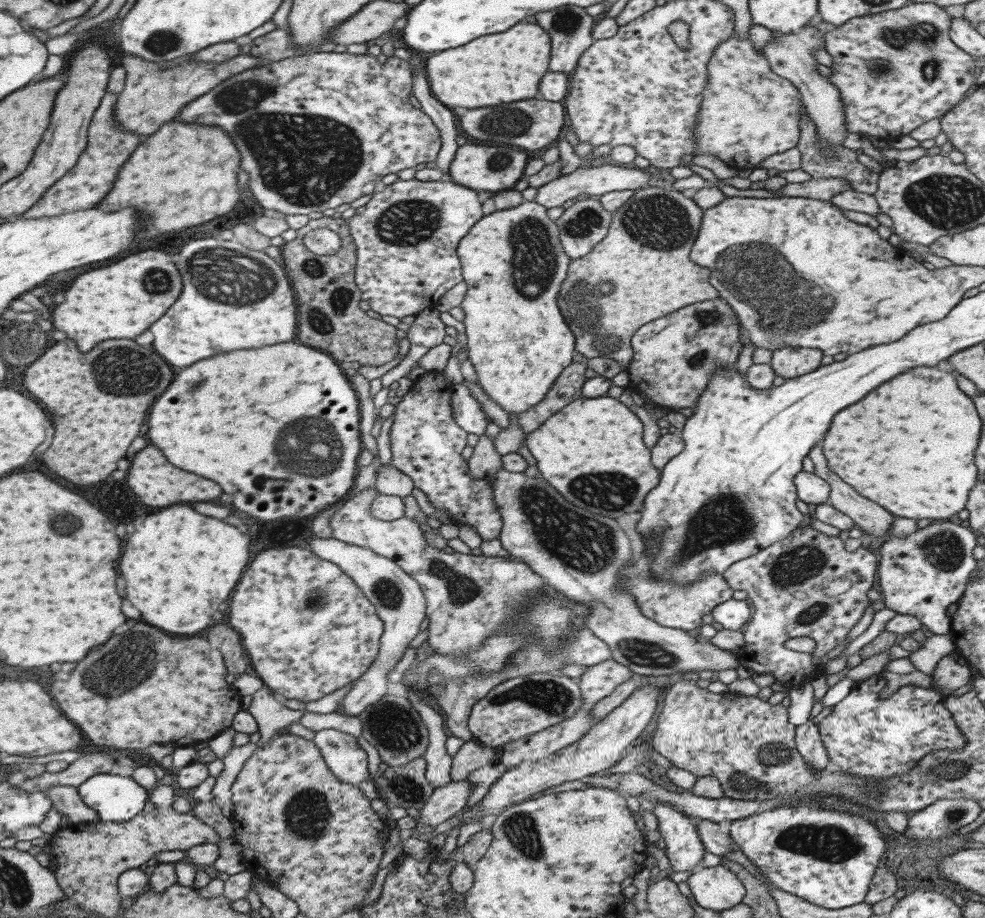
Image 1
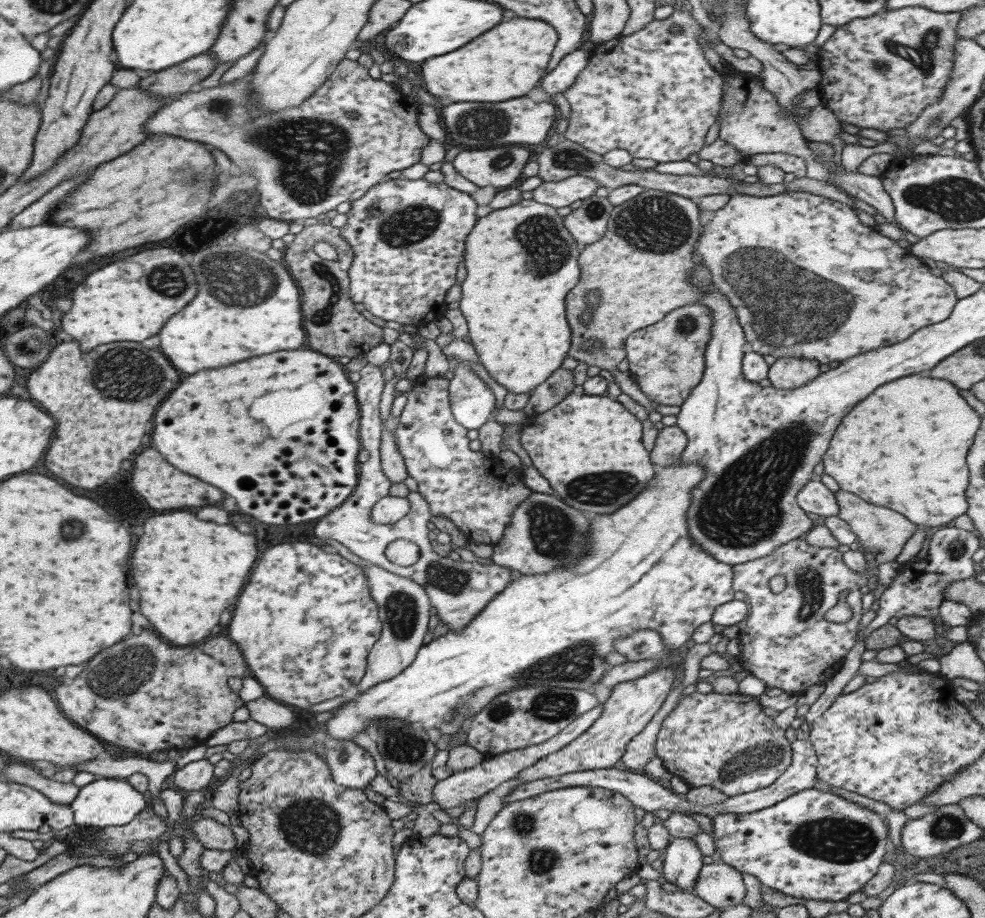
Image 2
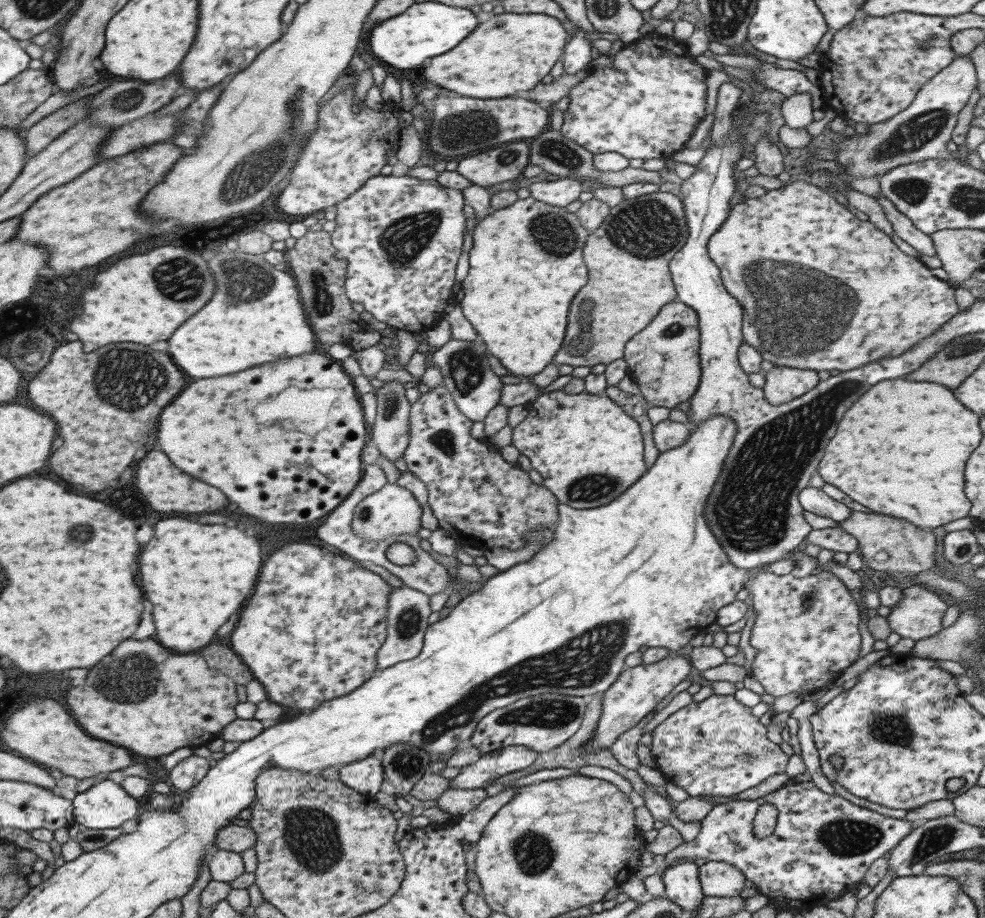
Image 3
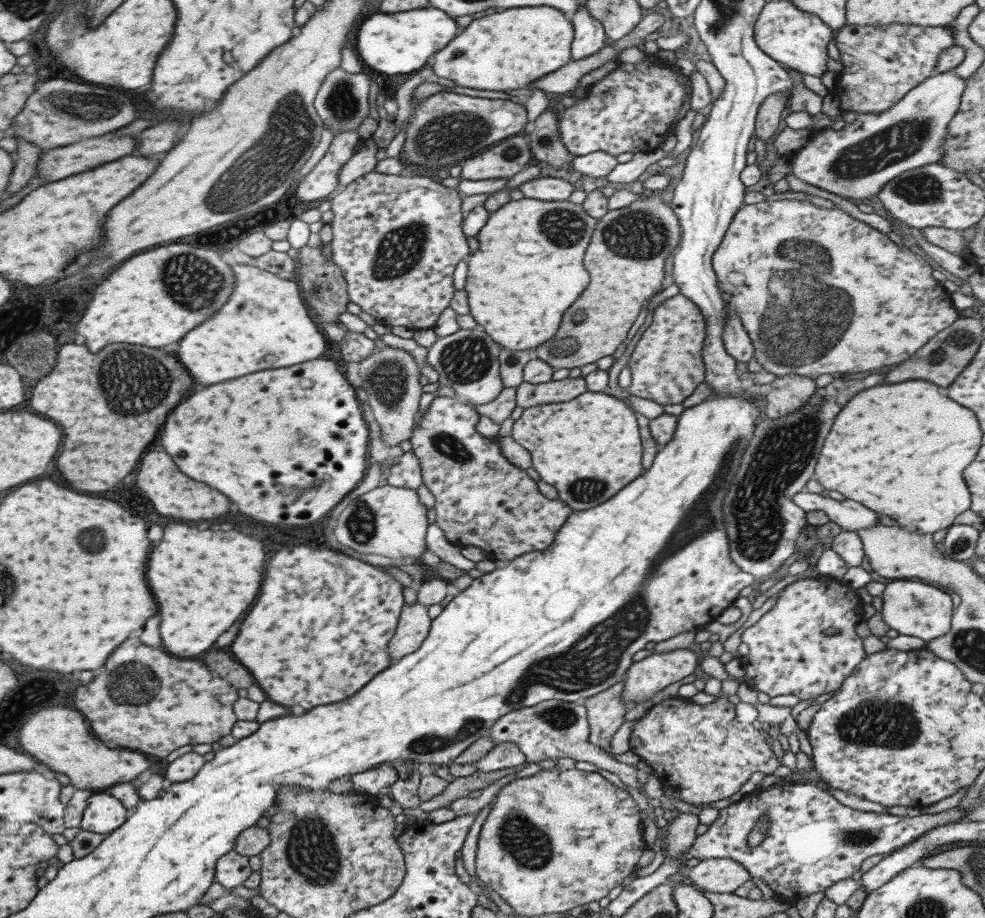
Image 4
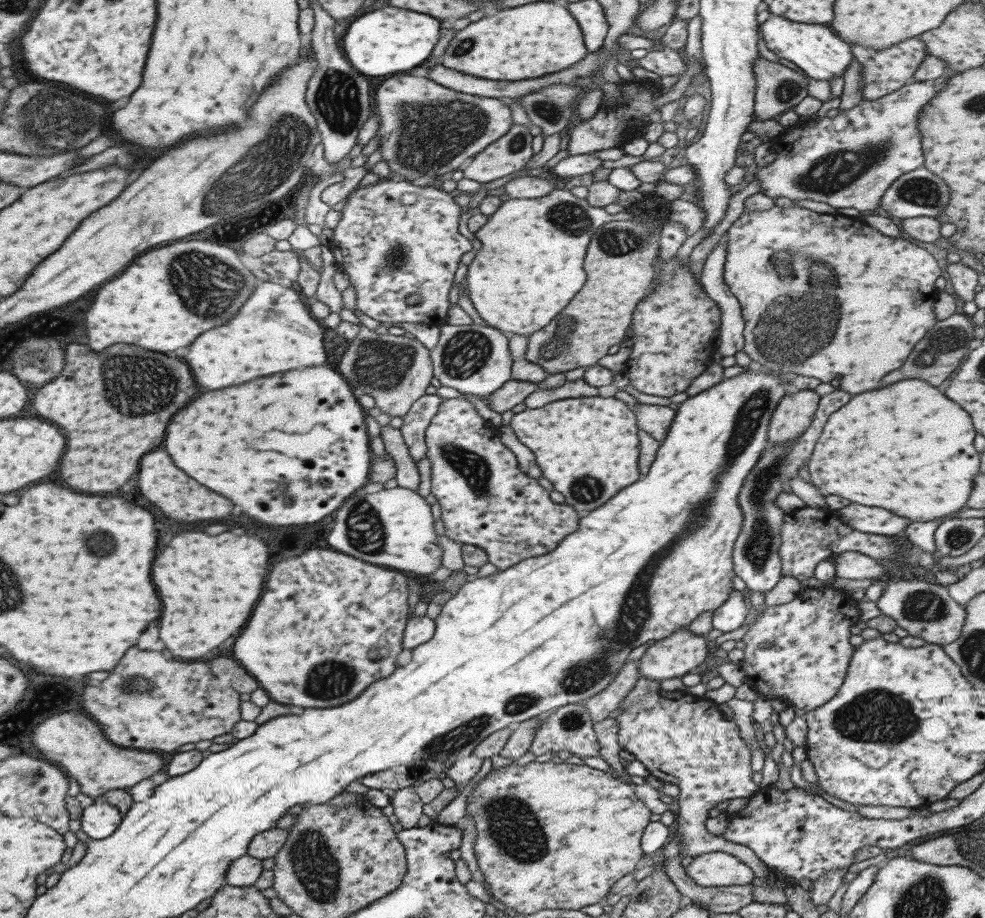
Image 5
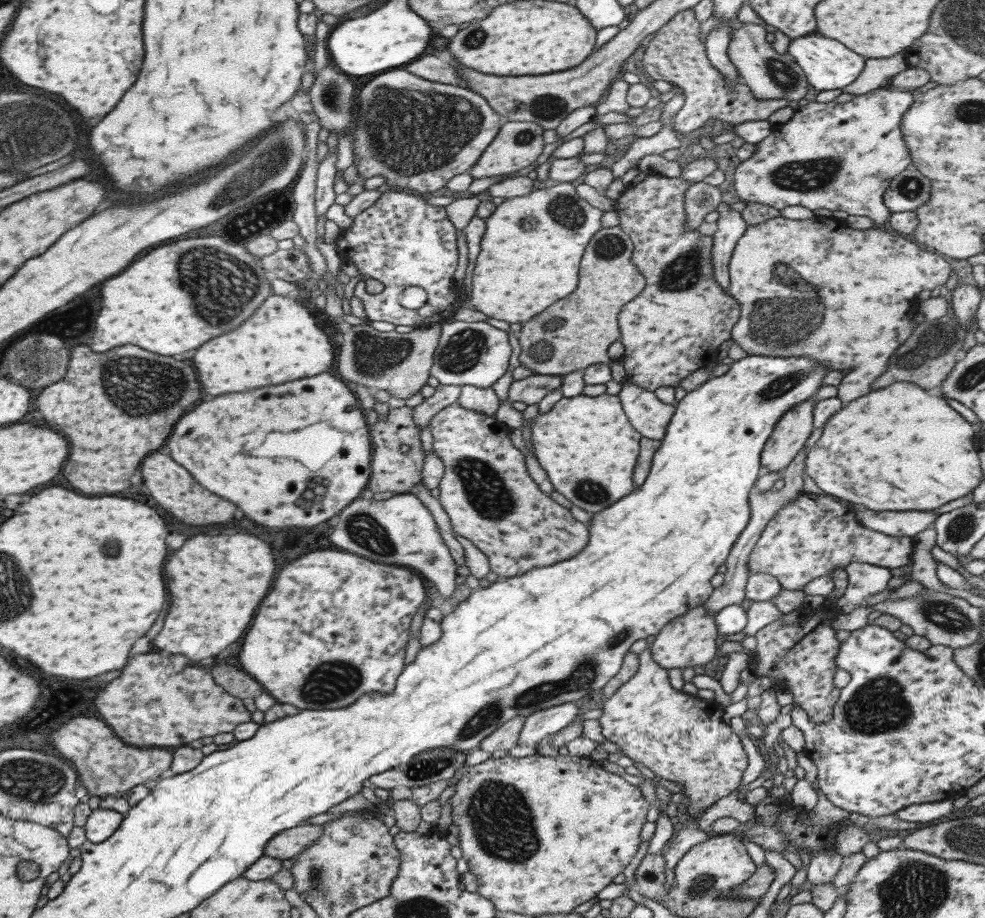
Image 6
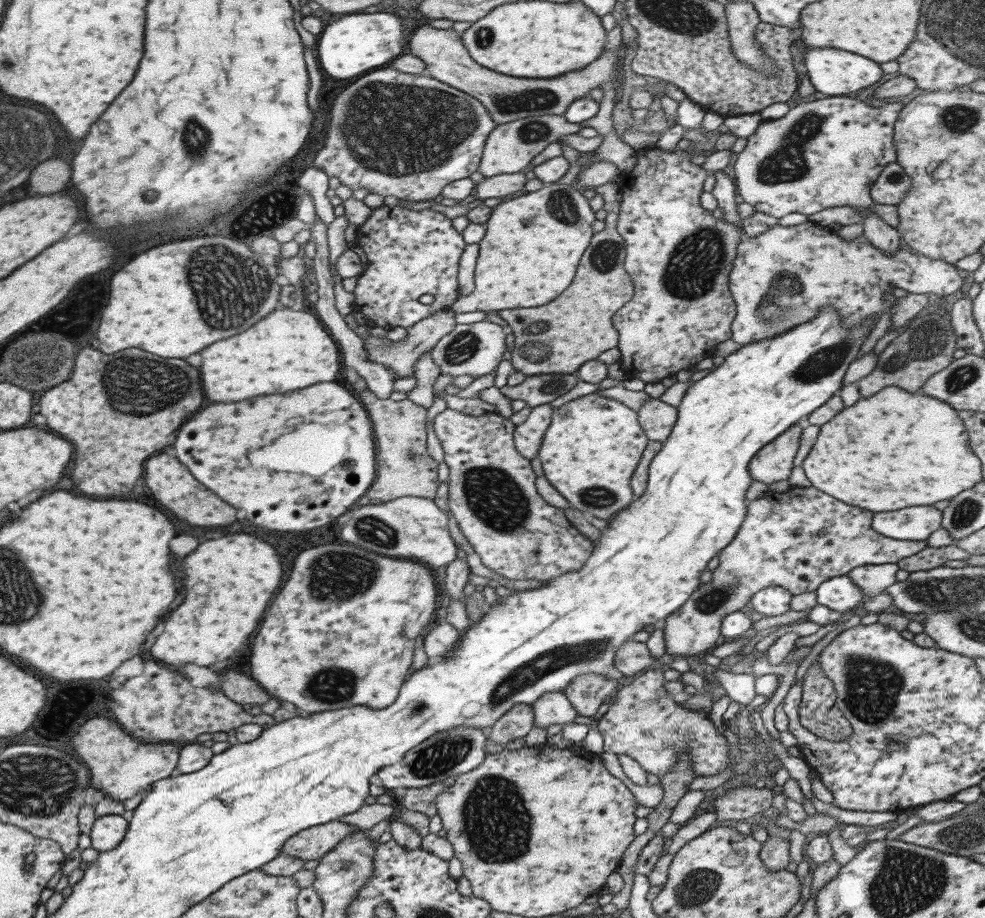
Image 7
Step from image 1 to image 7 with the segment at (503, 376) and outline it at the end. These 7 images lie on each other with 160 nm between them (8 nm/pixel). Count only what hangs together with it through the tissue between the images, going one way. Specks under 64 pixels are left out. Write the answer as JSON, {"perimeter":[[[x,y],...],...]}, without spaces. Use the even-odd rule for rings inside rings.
{"perimeter":[[[555,182],[494,206],[484,222],[483,238],[478,242],[474,288],[449,309],[458,314],[531,308],[559,296],[569,286],[577,262],[594,235],[591,222],[595,217],[587,201],[571,184]]]}

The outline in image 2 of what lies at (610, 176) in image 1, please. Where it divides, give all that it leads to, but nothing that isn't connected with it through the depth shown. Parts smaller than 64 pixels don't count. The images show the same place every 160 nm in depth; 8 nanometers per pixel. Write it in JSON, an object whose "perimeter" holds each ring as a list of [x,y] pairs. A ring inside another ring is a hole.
{"perimeter":[[[577,175],[563,180],[542,182],[531,191],[531,194],[534,201],[556,209],[593,195],[597,187],[601,186],[592,178]]]}

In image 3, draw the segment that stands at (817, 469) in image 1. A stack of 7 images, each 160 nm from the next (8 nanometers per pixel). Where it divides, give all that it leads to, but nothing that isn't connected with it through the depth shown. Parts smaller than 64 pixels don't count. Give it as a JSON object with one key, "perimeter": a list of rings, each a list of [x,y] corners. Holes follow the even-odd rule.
{"perimeter":[[[851,511],[850,515],[837,524],[858,542],[858,552],[866,560],[869,575],[874,579],[880,573],[906,572],[916,575],[932,570],[935,562],[935,536],[931,530],[924,530],[905,519],[884,514]]]}

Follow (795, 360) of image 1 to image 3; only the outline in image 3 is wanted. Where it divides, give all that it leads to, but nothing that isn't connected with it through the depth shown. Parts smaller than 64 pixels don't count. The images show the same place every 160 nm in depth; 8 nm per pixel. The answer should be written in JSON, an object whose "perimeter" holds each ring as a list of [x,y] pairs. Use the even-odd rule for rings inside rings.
{"perimeter":[[[783,366],[771,368],[764,376],[763,397],[771,406],[779,406],[797,399],[819,382],[814,371]]]}

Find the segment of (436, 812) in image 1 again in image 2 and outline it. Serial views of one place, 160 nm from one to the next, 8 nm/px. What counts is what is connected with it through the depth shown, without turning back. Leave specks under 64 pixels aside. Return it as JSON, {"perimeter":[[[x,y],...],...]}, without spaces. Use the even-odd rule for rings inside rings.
{"perimeter":[[[595,704],[591,710],[584,712],[578,716],[571,724],[565,727],[561,732],[551,737],[549,740],[538,745],[528,746],[522,749],[505,751],[496,755],[486,755],[479,764],[471,768],[452,772],[451,776],[443,780],[436,781],[432,790],[432,800],[440,805],[439,809],[447,810],[453,806],[460,805],[467,801],[479,799],[486,792],[493,790],[501,782],[516,778],[518,772],[531,764],[535,764],[536,760],[543,758],[547,754],[551,754],[560,748],[563,748],[571,739],[576,739],[600,714],[602,704]]]}

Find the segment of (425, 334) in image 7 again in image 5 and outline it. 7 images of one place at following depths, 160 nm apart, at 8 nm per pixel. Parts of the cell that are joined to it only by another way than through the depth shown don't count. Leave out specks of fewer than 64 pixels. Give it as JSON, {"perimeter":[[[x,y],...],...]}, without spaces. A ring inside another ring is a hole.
{"perimeter":[[[359,325],[357,334],[348,341],[348,347],[337,364],[337,373],[357,395],[372,397],[375,408],[391,417],[402,417],[417,398],[425,395],[432,368],[429,351],[415,337],[376,334]]]}

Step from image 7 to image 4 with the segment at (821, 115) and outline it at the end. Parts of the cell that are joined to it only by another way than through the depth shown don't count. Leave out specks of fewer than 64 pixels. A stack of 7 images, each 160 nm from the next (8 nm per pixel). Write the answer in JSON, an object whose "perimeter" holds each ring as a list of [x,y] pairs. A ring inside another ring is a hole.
{"perimeter":[[[952,71],[936,73],[910,88],[899,100],[880,113],[856,114],[850,123],[845,123],[840,130],[831,127],[819,129],[809,140],[798,148],[791,158],[791,174],[801,182],[839,194],[843,198],[871,198],[886,182],[901,172],[919,168],[927,164],[938,163],[943,156],[942,138],[947,132],[946,126],[957,110],[960,94],[964,91],[964,80]]]}

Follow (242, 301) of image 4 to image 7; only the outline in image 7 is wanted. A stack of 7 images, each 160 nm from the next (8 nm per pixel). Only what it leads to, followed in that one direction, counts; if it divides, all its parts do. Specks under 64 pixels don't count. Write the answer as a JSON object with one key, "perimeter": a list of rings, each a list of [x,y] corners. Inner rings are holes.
{"perimeter":[[[273,310],[239,336],[215,342],[201,352],[203,394],[213,402],[239,402],[261,394],[281,394],[334,380],[338,371],[337,345],[308,310]]]}

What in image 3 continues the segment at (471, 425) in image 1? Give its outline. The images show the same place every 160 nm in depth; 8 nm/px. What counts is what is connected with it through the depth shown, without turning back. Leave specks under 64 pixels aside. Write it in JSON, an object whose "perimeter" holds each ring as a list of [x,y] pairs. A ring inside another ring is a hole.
{"perimeter":[[[451,338],[431,353],[431,362],[438,368],[442,377],[441,385],[449,392],[455,408],[472,423],[483,421],[489,410],[497,406],[502,388],[498,376],[493,374],[487,363],[485,354],[488,353],[486,346],[479,340]]]}

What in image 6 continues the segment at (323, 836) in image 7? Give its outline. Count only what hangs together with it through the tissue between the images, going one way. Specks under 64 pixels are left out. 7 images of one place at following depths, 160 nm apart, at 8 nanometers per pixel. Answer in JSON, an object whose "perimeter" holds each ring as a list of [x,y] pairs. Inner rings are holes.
{"perimeter":[[[323,825],[295,826],[288,830],[282,830],[274,835],[273,839],[265,845],[264,856],[277,858],[278,860],[293,860],[297,855],[303,853],[305,847],[313,845],[322,835]]]}

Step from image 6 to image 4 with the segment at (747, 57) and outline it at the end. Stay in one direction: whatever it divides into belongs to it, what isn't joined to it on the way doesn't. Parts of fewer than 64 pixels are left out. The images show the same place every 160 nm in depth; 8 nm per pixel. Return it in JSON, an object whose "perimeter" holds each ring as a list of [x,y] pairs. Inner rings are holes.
{"perimeter":[[[769,93],[759,105],[754,120],[753,137],[760,138],[769,146],[771,138],[778,130],[779,114],[781,114],[789,93]]]}

